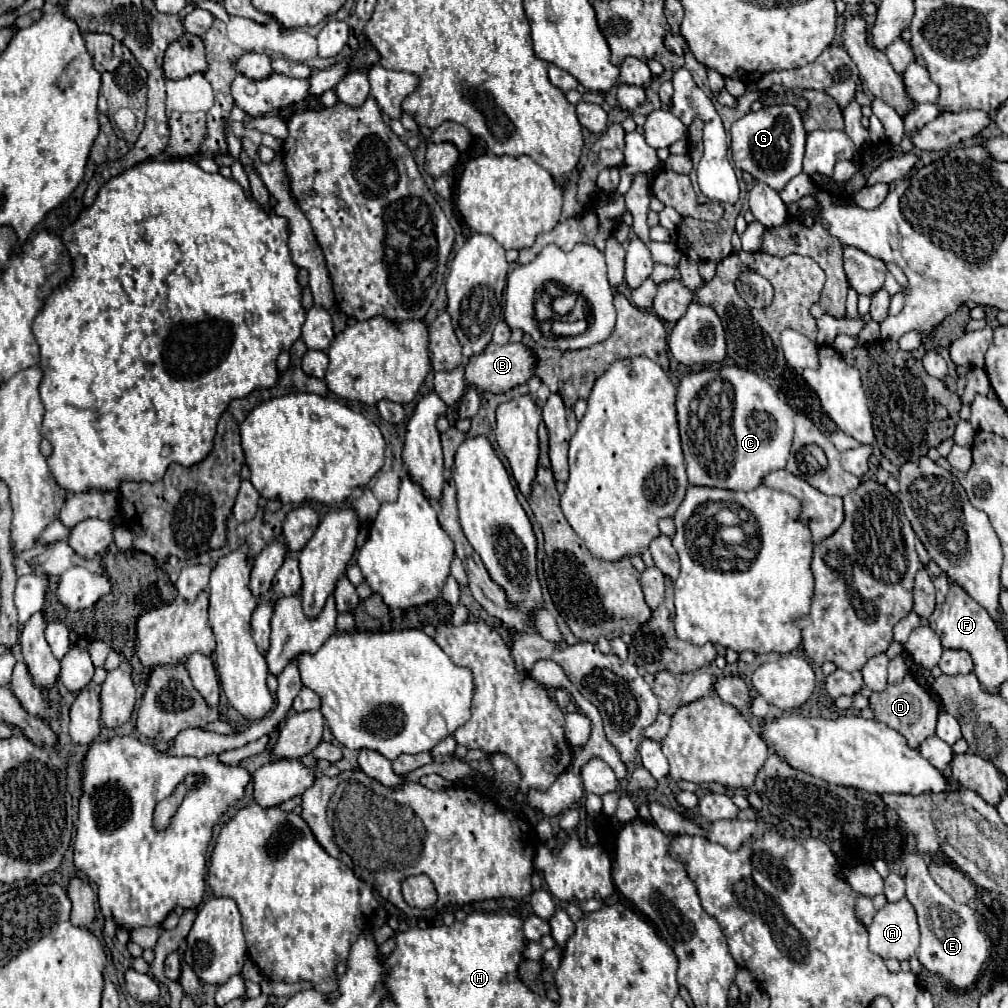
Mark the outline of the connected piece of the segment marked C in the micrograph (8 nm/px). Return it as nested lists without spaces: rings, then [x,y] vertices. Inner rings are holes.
[[[738,367],[690,373],[680,381],[676,407],[690,485],[750,491],[766,473],[786,467],[794,411],[756,373]]]

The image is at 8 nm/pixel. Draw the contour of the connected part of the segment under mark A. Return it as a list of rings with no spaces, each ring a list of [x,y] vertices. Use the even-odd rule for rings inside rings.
[[[906,899],[888,903],[874,915],[868,933],[870,951],[882,959],[906,961],[914,957],[920,941],[914,907]]]

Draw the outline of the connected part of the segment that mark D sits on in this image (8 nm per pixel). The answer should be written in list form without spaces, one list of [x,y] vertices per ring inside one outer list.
[[[906,677],[904,681],[896,685],[888,685],[882,693],[870,695],[870,709],[874,711],[874,719],[886,723],[890,729],[904,735],[908,747],[918,749],[920,743],[934,735],[936,731],[936,717],[938,717],[938,703],[922,689],[918,687],[912,677]]]

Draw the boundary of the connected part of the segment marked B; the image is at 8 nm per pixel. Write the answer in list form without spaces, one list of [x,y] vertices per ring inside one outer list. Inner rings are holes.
[[[488,343],[488,347],[480,355],[472,355],[468,359],[468,365],[464,369],[464,381],[466,385],[476,387],[480,391],[506,393],[514,385],[526,383],[532,377],[530,365],[534,365],[534,357],[530,357],[530,349],[524,347],[522,343],[506,343],[506,345]]]

